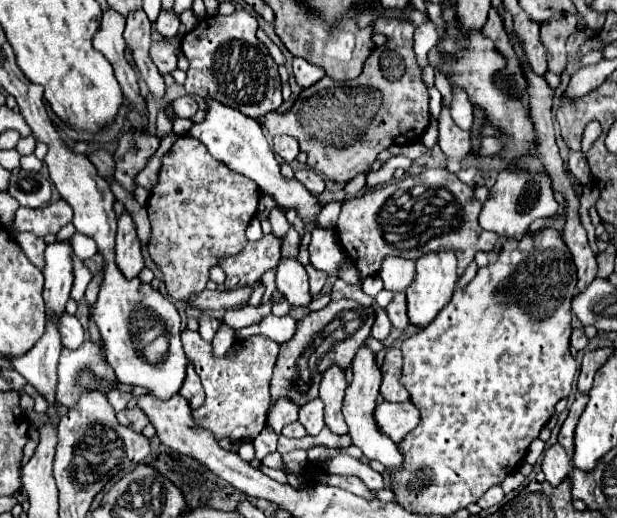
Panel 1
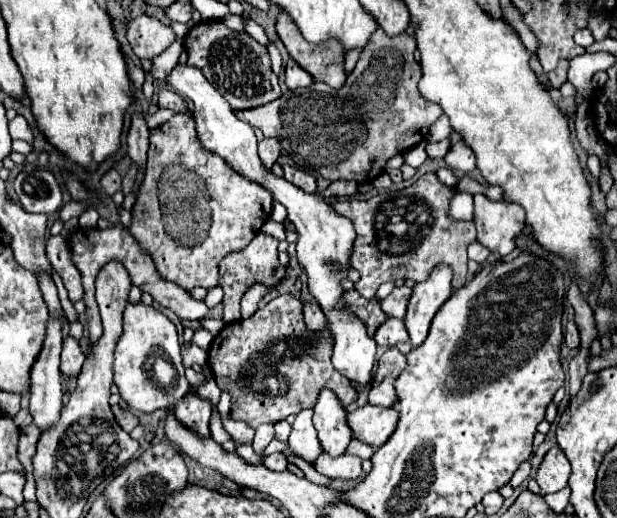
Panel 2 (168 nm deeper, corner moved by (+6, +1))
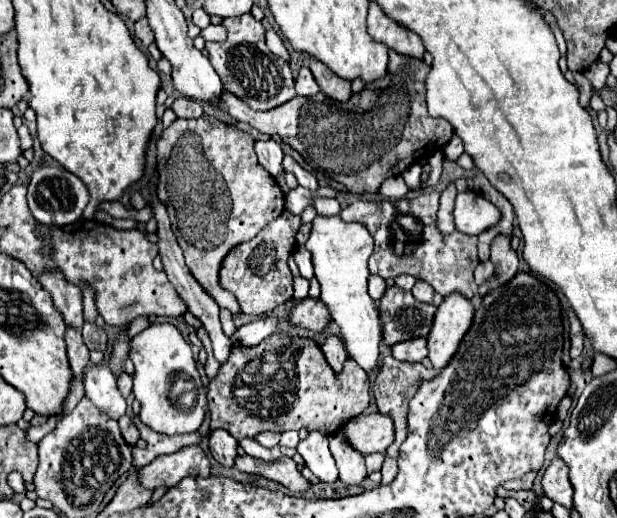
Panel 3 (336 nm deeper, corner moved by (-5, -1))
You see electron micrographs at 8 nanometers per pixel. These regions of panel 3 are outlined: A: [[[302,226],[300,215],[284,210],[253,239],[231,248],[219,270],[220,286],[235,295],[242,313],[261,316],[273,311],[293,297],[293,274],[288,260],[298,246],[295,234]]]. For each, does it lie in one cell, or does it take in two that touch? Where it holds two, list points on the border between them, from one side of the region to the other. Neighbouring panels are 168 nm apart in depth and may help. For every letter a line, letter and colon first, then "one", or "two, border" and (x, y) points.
A: one

